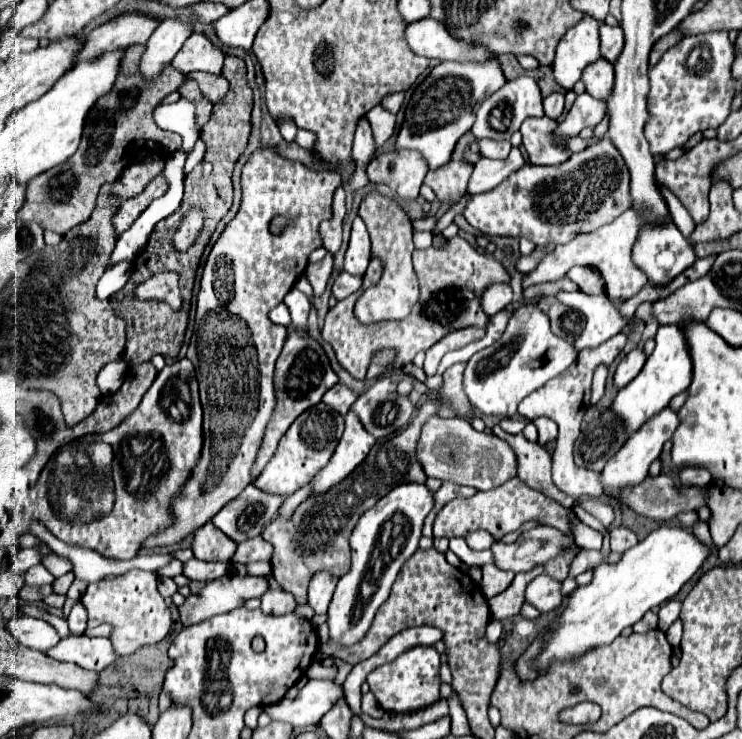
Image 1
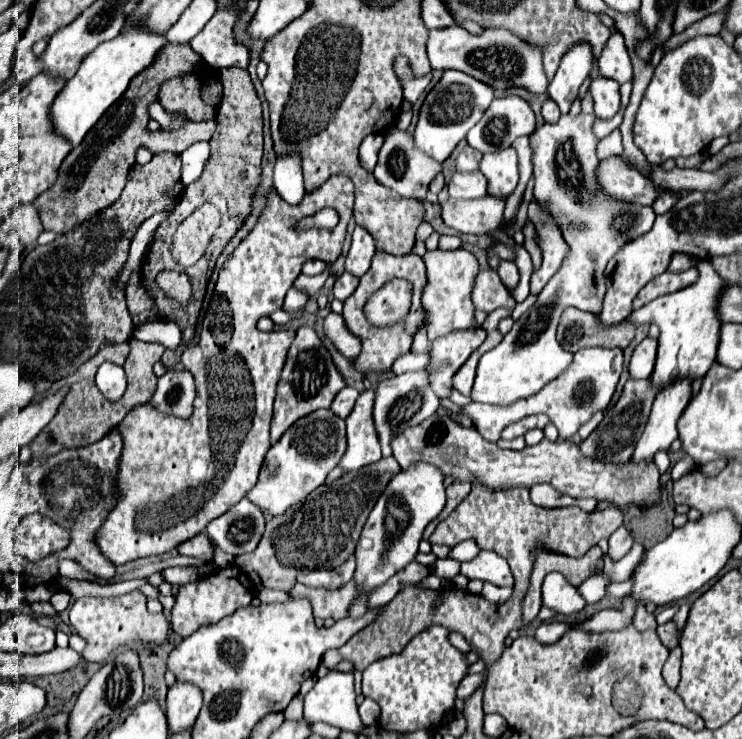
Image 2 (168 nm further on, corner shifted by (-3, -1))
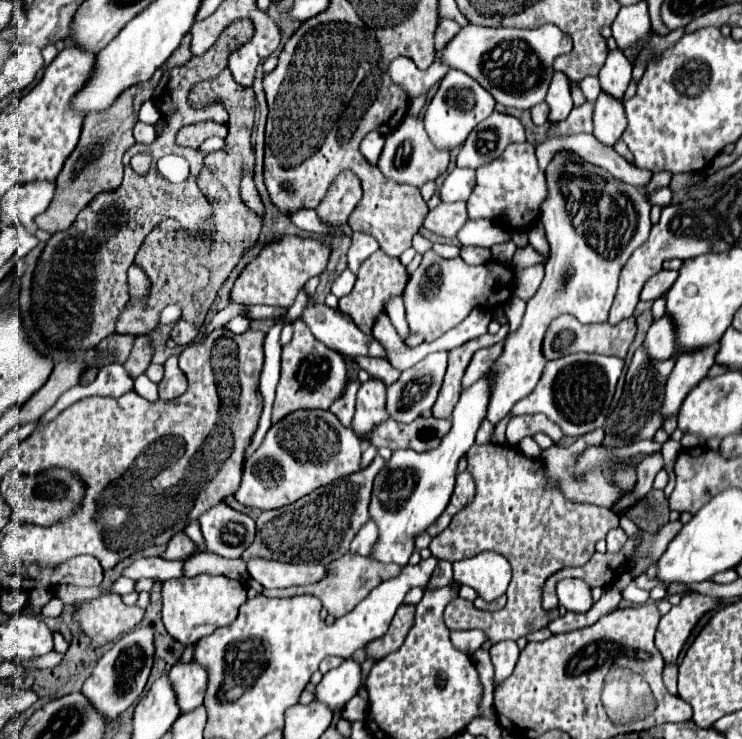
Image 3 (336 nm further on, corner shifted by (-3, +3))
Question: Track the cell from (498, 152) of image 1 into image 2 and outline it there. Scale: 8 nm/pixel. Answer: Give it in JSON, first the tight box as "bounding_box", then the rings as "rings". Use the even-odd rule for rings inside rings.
{"bounding_box":[480,146,518,196],"rings":[[[510,146],[500,152],[484,154],[480,170],[488,176],[488,194],[508,196],[518,184],[518,158],[516,150]]]}

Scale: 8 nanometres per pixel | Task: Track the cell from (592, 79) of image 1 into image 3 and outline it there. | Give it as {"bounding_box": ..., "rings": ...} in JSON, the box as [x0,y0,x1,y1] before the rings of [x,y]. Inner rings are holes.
{"bounding_box":[594,94,628,146],"rings":[[[600,94],[594,106],[594,136],[604,146],[614,146],[624,130],[628,126],[628,120],[624,116],[622,102],[612,100],[608,94]]]}

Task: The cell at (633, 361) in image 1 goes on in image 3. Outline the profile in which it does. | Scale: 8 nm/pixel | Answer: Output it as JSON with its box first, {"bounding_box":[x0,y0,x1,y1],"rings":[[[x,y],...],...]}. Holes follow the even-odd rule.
{"bounding_box":[644,314,676,360],"rings":[[[664,314],[660,320],[656,320],[644,340],[644,348],[648,356],[656,360],[666,360],[674,356],[676,352],[676,324],[670,314]]]}

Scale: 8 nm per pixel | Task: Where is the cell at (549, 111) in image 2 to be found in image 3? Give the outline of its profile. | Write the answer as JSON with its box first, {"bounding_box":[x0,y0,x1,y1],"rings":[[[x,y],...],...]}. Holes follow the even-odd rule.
{"bounding_box":[530,102,548,126],"rings":[[[546,102],[536,104],[534,108],[530,108],[530,114],[532,114],[532,122],[534,122],[536,126],[546,124],[546,122],[548,122],[548,104],[546,104]]]}

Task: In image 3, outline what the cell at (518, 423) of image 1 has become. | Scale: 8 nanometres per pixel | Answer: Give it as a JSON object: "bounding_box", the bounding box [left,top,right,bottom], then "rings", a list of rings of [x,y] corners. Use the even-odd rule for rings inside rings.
{"bounding_box":[506,414,564,446],"rings":[[[524,414],[524,416],[510,418],[508,428],[506,428],[506,442],[516,446],[522,438],[534,436],[536,432],[548,434],[554,440],[554,444],[558,444],[564,436],[560,426],[552,424],[552,420],[548,420],[544,414]]]}

